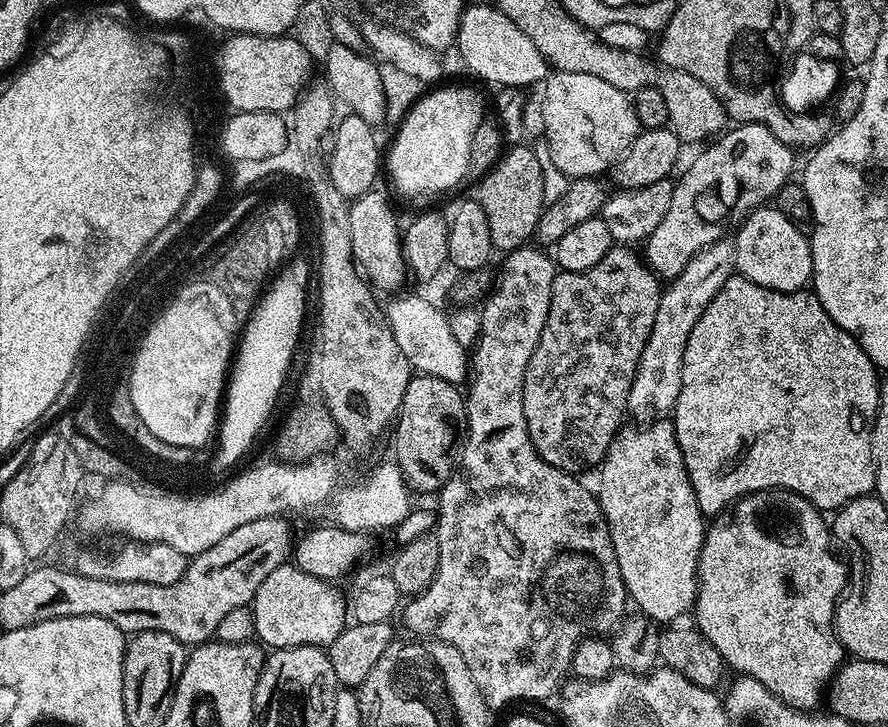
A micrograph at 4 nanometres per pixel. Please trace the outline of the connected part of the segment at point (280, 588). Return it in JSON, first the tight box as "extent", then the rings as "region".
{"extent":[250,563,350,650],"region":[[[295,563],[278,566],[263,580],[262,586],[258,586],[250,605],[256,627],[255,639],[272,650],[294,646],[324,648],[332,644],[350,620],[346,596],[344,600],[336,587],[335,583],[316,578]]]}

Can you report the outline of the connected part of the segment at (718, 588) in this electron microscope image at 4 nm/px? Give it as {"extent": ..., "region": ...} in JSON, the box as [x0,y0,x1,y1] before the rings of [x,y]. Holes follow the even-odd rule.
{"extent":[694,488,850,710],"region":[[[768,488],[768,496],[761,492],[751,492],[749,496],[742,496],[735,504],[731,505],[723,514],[715,517],[707,525],[704,534],[704,545],[700,551],[700,561],[698,562],[698,574],[696,575],[696,603],[694,605],[695,627],[705,636],[718,650],[723,662],[733,673],[741,676],[753,676],[766,686],[782,702],[786,702],[791,708],[801,710],[812,710],[819,700],[825,695],[829,687],[829,681],[839,671],[846,660],[844,647],[840,644],[840,639],[836,636],[834,627],[834,613],[836,610],[836,601],[845,595],[846,589],[850,583],[850,568],[847,563],[844,564],[838,557],[832,553],[833,545],[830,543],[830,528],[823,520],[821,509],[816,508],[806,498],[802,498],[798,493],[791,492],[785,488]],[[752,512],[780,512],[780,520],[784,520],[784,532],[776,532],[776,528],[764,528]]]}

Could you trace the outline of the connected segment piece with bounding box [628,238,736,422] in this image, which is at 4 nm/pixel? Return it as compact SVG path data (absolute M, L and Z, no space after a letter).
M725 238L706 246L690 262L682 274L671 277L672 284L663 289L658 302L658 314L654 317L654 330L642 350L634 382L630 386L628 412L636 422L651 422L671 413L678 402L678 390L682 390L682 354L686 354L686 342L694 322L702 318L706 306L714 302L714 294L726 286L726 282L736 272L736 241Z

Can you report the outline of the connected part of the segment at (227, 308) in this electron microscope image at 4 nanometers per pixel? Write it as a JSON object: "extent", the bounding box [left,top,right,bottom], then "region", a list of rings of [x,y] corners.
{"extent":[129,296,238,450],"region":[[[217,296],[192,300],[190,306],[179,299],[167,305],[145,331],[131,361],[133,364],[129,375],[130,396],[138,418],[142,418],[150,433],[162,442],[200,450],[211,436],[213,439],[218,428],[218,417],[222,412],[226,377],[229,375],[230,365],[234,360],[234,349],[238,344],[236,312],[237,305],[227,304]]]}

